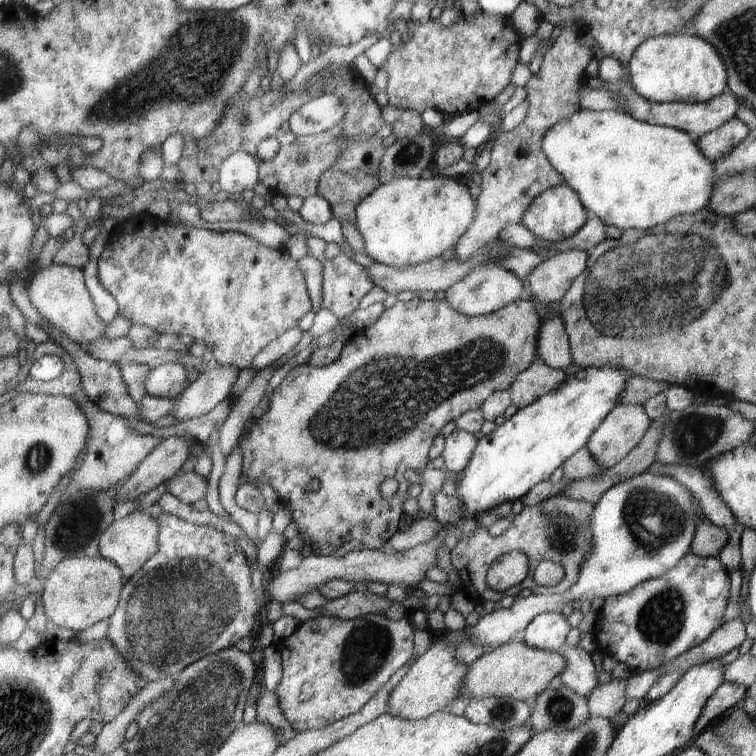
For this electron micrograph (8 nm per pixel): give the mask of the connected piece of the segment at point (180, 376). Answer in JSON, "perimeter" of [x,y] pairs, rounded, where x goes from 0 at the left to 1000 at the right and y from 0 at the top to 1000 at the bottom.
{"perimeter":[[[217,480],[200,489],[192,501],[196,522],[237,528],[247,517],[247,488],[239,480]]]}

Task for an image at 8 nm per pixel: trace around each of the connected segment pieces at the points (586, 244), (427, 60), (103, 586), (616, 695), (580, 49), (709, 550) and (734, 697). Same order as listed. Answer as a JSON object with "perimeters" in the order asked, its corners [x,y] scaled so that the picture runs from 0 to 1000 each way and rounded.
{"perimeters":[[[[779,282],[779,287],[774,296],[770,298],[770,302],[753,316],[726,321],[709,315],[712,321],[714,320],[713,327],[706,327],[702,331],[716,341],[721,340],[721,327],[728,332],[729,337],[759,329],[776,333],[802,317],[800,302],[802,299],[798,298],[798,294],[790,286]]],[[[636,16],[611,21],[595,36],[586,36],[579,26],[567,26],[562,32],[548,32],[548,44],[537,45],[526,52],[520,69],[508,82],[507,93],[515,101],[515,111],[509,119],[516,139],[560,149],[567,143],[578,143],[585,151],[599,156],[622,147],[631,147],[636,139],[651,135],[675,111],[675,98],[685,82],[688,63],[687,50],[675,37],[673,29],[655,25],[646,17]]],[[[136,735],[89,738],[56,770],[54,795],[61,816],[73,829],[91,832],[98,837],[120,831],[134,820],[146,820],[159,799],[165,770],[164,754]]],[[[808,898],[799,905],[791,903],[774,925],[778,947],[807,952],[819,943],[828,927],[828,899]]],[[[753,40],[742,41],[733,58],[717,74],[713,93],[702,98],[693,115],[697,147],[692,160],[676,173],[656,173],[649,214],[636,229],[638,251],[631,263],[630,294],[601,328],[608,343],[620,343],[628,333],[652,321],[660,306],[669,299],[687,298],[712,258],[745,242],[742,233],[717,201],[717,184],[737,161],[769,144],[767,126],[776,116],[772,94],[784,78],[784,69],[774,61],[766,61],[765,48]]],[[[921,685],[919,693],[913,730],[926,738],[950,738],[964,706],[955,697],[939,693],[933,685]]],[[[955,901],[927,937],[927,943],[917,960],[915,978],[919,979],[935,962],[935,958],[943,956],[956,942],[964,939],[978,926],[984,925],[985,915],[987,911],[983,907]]]]}

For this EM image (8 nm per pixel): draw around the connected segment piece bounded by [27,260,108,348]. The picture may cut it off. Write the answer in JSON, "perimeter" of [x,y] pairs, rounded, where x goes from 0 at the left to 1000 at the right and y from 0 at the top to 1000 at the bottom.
{"perimeter":[[[73,344],[65,354],[49,354],[36,384],[37,393],[50,414],[86,440],[94,451],[110,454],[108,458],[114,460],[123,450],[138,446],[143,430],[128,417],[110,356]]]}

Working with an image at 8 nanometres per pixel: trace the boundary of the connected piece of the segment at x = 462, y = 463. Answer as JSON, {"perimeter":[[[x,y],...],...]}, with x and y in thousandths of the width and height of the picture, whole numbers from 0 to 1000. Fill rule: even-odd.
{"perimeter":[[[602,567],[590,579],[585,602],[589,619],[599,627],[610,628],[620,615],[631,590],[632,583],[624,573]]]}

